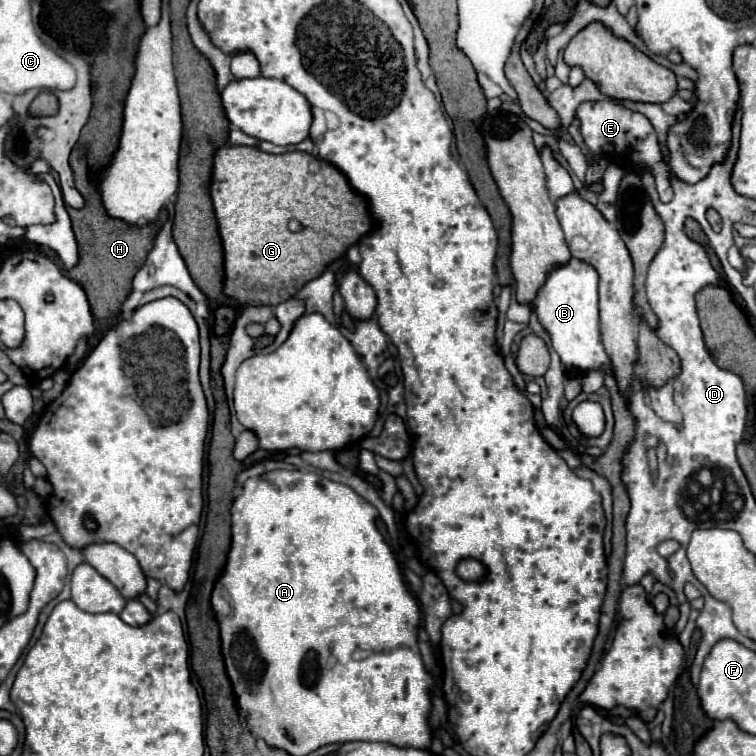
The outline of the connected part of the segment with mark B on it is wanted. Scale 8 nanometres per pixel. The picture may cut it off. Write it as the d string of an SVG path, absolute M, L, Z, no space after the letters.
M572 259L568 265L554 269L534 301L534 311L566 371L600 369L610 361L598 329L598 273L588 263Z

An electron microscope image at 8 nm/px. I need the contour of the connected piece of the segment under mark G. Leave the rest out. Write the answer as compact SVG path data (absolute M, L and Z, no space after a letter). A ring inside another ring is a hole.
M220 147L214 153L214 167L212 167L212 183L210 183L210 195L214 201L214 211L216 211L216 221L218 221L218 233L222 237L222 249L224 249L224 293L238 299L244 305L268 305L274 307L282 301L286 301L288 297L294 297L308 281L316 279L318 275L324 273L324 269L328 267L328 263L336 261L338 257L342 257L346 253L346 249L354 243L360 241L360 237L364 237L368 231L374 229L374 221L368 213L368 203L362 195L358 195L356 191L352 191L352 187L348 185L346 177L330 163L316 159L308 153L302 151L294 151L294 153L282 153L282 155L270 155L264 153L256 147ZM296 219L302 225L302 231L292 233L288 229L288 221Z

